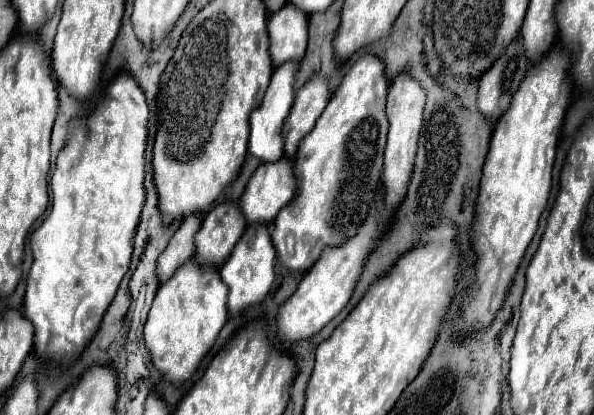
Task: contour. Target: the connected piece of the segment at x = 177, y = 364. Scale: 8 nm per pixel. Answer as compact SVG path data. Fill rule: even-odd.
M194 259L182 265L166 283L160 285L144 325L144 341L154 367L170 381L184 383L192 377L202 357L214 345L226 323L226 285L218 279L216 267L202 267Z

